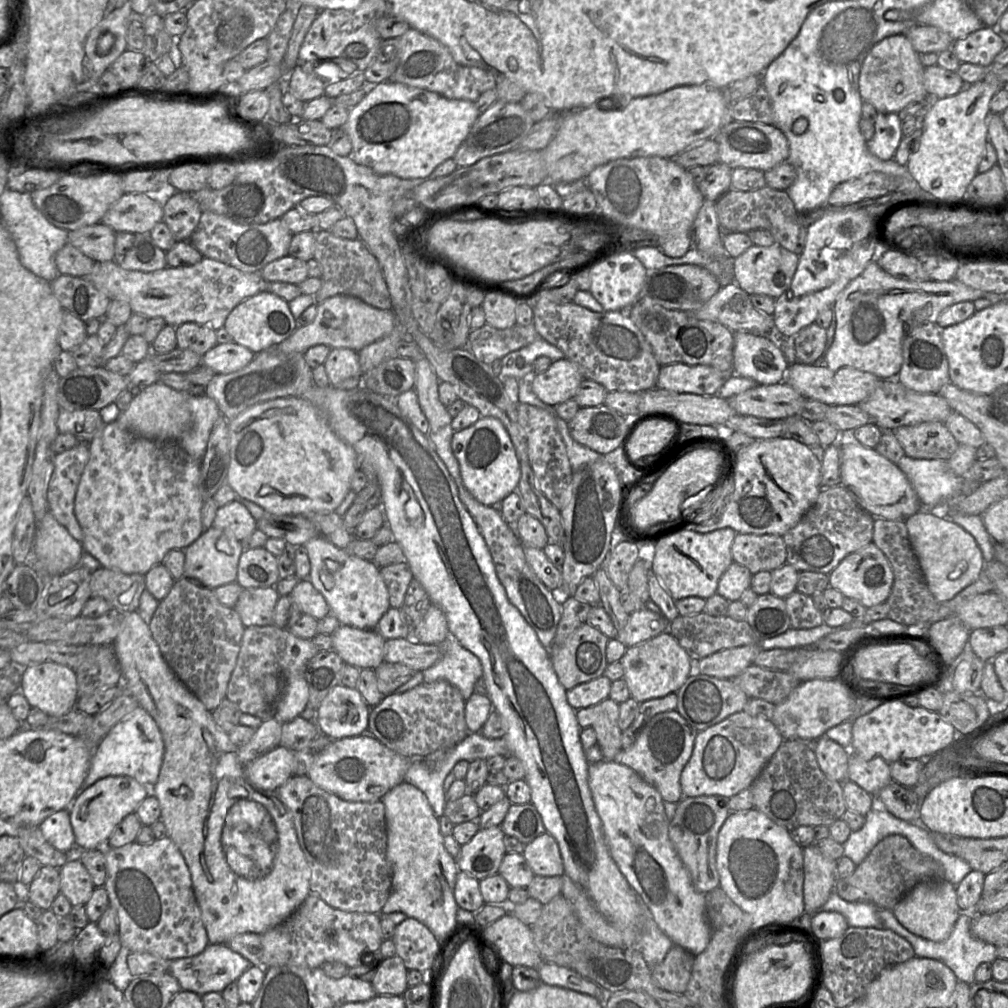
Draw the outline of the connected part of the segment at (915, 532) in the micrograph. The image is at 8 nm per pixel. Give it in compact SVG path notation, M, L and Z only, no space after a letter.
M920 509L905 519L911 547L929 591L938 602L953 598L979 576L985 561L973 536L953 522L942 509Z

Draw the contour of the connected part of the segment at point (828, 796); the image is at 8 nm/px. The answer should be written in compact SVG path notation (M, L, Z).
M784 740L749 787L754 809L764 813L776 824L791 831L800 826L827 826L841 819L847 810L842 783L830 780L821 771L815 753L802 740Z

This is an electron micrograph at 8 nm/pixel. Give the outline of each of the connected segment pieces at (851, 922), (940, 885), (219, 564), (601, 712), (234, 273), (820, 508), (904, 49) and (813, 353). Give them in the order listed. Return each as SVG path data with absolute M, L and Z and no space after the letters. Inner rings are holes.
M835 891L819 911L832 911L842 914L849 927L884 928L877 915L878 908L871 903L847 902Z
M946 880L922 881L916 884L892 910L897 921L912 934L934 942L945 941L961 913L955 885Z
M211 526L184 549L184 577L204 587L215 589L237 580L238 563L243 551L241 541L228 529Z
M608 697L593 706L576 710L576 719L581 728L591 727L595 730L603 760L614 760L622 750L619 704Z
M203 257L203 259L201 261L199 261L198 263L194 264L194 265L191 265L191 266L182 266L182 267L169 267L168 265L163 268L163 269L160 269L160 270L157 270L157 271L153 271L153 272L142 272L142 271L136 271L136 270L126 270L124 268L122 268L118 262L116 262L115 260L113 261L106 261L106 262L95 262L94 263L94 266L93 266L93 269L91 271L91 273L87 276L87 277L82 277L82 278L87 278L99 291L101 291L102 293L104 293L105 295L107 295L110 299L117 299L117 300L122 300L122 301L126 301L130 307L131 307L131 310L134 314L140 314L144 317L146 317L147 319L150 319L150 318L154 318L154 317L161 317L165 320L166 324L168 325L171 325L173 327L178 327L179 325L183 324L183 323L187 323L187 322L194 322L194 323L197 323L197 324L200 324L200 325L208 325L210 326L211 328L213 328L214 330L217 330L217 329L220 329L223 327L224 323L225 323L225 320L227 318L227 316L229 315L229 313L240 303L242 302L243 300L249 298L249 297L252 297L260 292L263 292L265 290L268 289L268 283L262 278L261 274L260 273L251 273L251 272L244 272L244 271L241 271L235 267L232 267L230 265L227 265L223 262L220 262L220 261L217 261L217 260L213 260L213 259L210 259L210 258L205 258Z
M843 485L823 488L815 504L798 524L782 536L786 546L786 563L798 572L811 571L829 575L848 554L872 542L873 527L874 517L856 502Z
M897 34L878 42L865 57L859 75L859 93L863 102L871 103L879 113L898 113L912 103L928 99L924 85L925 66L919 60L905 34Z
M812 323L793 337L796 361L801 364L815 364L825 350L826 329Z

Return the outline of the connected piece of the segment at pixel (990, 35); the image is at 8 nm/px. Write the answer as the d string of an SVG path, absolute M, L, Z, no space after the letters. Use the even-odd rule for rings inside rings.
M983 27L965 38L954 41L952 50L961 63L991 67L994 59L1006 46L996 27Z

